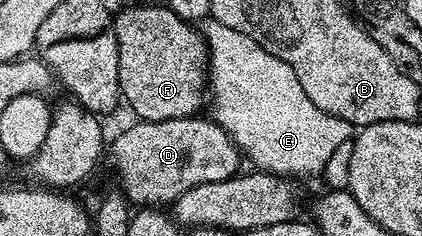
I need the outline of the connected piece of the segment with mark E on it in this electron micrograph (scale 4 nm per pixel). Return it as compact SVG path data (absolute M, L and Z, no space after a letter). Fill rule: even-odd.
M213 18L207 19L200 31L210 51L208 108L214 111L212 118L230 135L239 153L245 159L247 156L259 172L287 178L317 177L336 146L351 139L352 125L320 110L304 94L292 66L268 54L248 34L240 34L240 30L232 30L232 26Z

